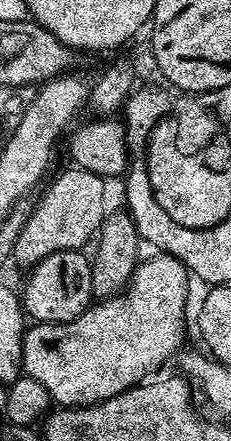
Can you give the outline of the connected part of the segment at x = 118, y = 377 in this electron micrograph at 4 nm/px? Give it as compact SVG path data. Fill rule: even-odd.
M167 254L152 255L156 256L137 263L132 280L123 294L93 303L81 316L65 324L36 322L25 331L20 355L24 359L23 371L30 378L42 382L59 407L85 408L101 404L106 398L114 398L151 377L155 368L162 367L172 355L175 357L185 347L184 307L188 304L190 273L178 258Z

